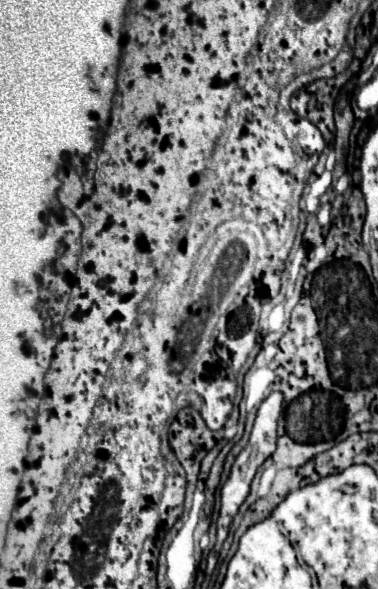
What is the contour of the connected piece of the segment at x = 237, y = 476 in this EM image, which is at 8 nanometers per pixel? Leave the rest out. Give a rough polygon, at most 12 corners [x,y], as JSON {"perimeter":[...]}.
{"perimeter":[[284,396],[262,402],[248,446],[222,488],[214,554],[250,492],[256,470],[276,450]]}

